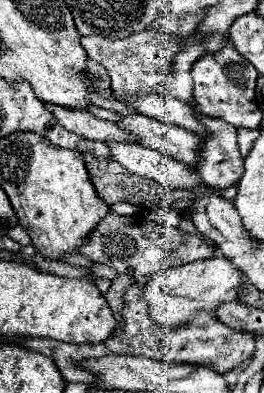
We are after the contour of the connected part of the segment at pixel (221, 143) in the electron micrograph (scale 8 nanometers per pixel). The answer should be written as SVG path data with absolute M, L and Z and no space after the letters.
M202 117L200 121L206 125L210 135L204 137L204 149L196 171L210 187L228 189L236 185L244 173L244 157L238 151L236 127L212 117Z

